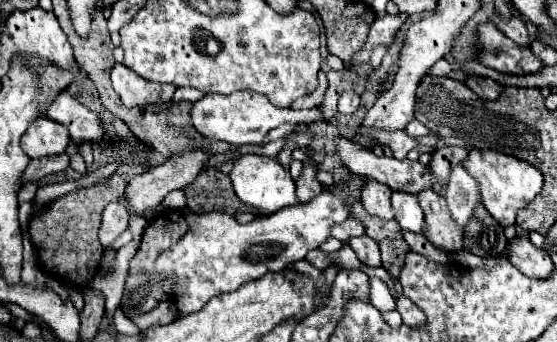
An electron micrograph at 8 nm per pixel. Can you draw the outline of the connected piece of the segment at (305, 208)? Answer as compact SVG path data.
M350 174L346 182L322 190L322 194L312 198L312 202L286 206L276 214L256 218L244 226L238 224L234 216L220 212L186 212L186 220L190 224L188 234L156 260L158 272L172 274L176 278L174 292L180 314L198 312L210 298L222 292L234 292L242 284L262 278L266 272L280 272L302 260L310 250L320 248L320 244L330 238L330 228L352 216L352 204L360 200L360 190L366 180L366 176Z

